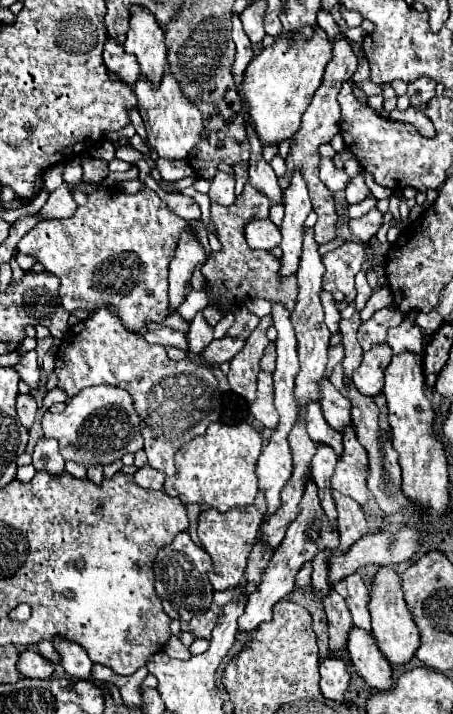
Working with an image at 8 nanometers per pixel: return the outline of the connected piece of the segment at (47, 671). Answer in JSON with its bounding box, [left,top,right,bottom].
[19,650,55,678]

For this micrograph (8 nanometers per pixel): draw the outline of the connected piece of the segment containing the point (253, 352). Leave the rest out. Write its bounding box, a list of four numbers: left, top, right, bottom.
[229,316,271,402]

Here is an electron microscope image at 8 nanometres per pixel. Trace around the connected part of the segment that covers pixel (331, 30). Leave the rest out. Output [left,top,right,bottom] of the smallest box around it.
[317,10,339,42]

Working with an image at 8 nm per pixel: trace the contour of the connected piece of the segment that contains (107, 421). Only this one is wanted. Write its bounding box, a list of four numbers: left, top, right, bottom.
[41,386,143,468]

